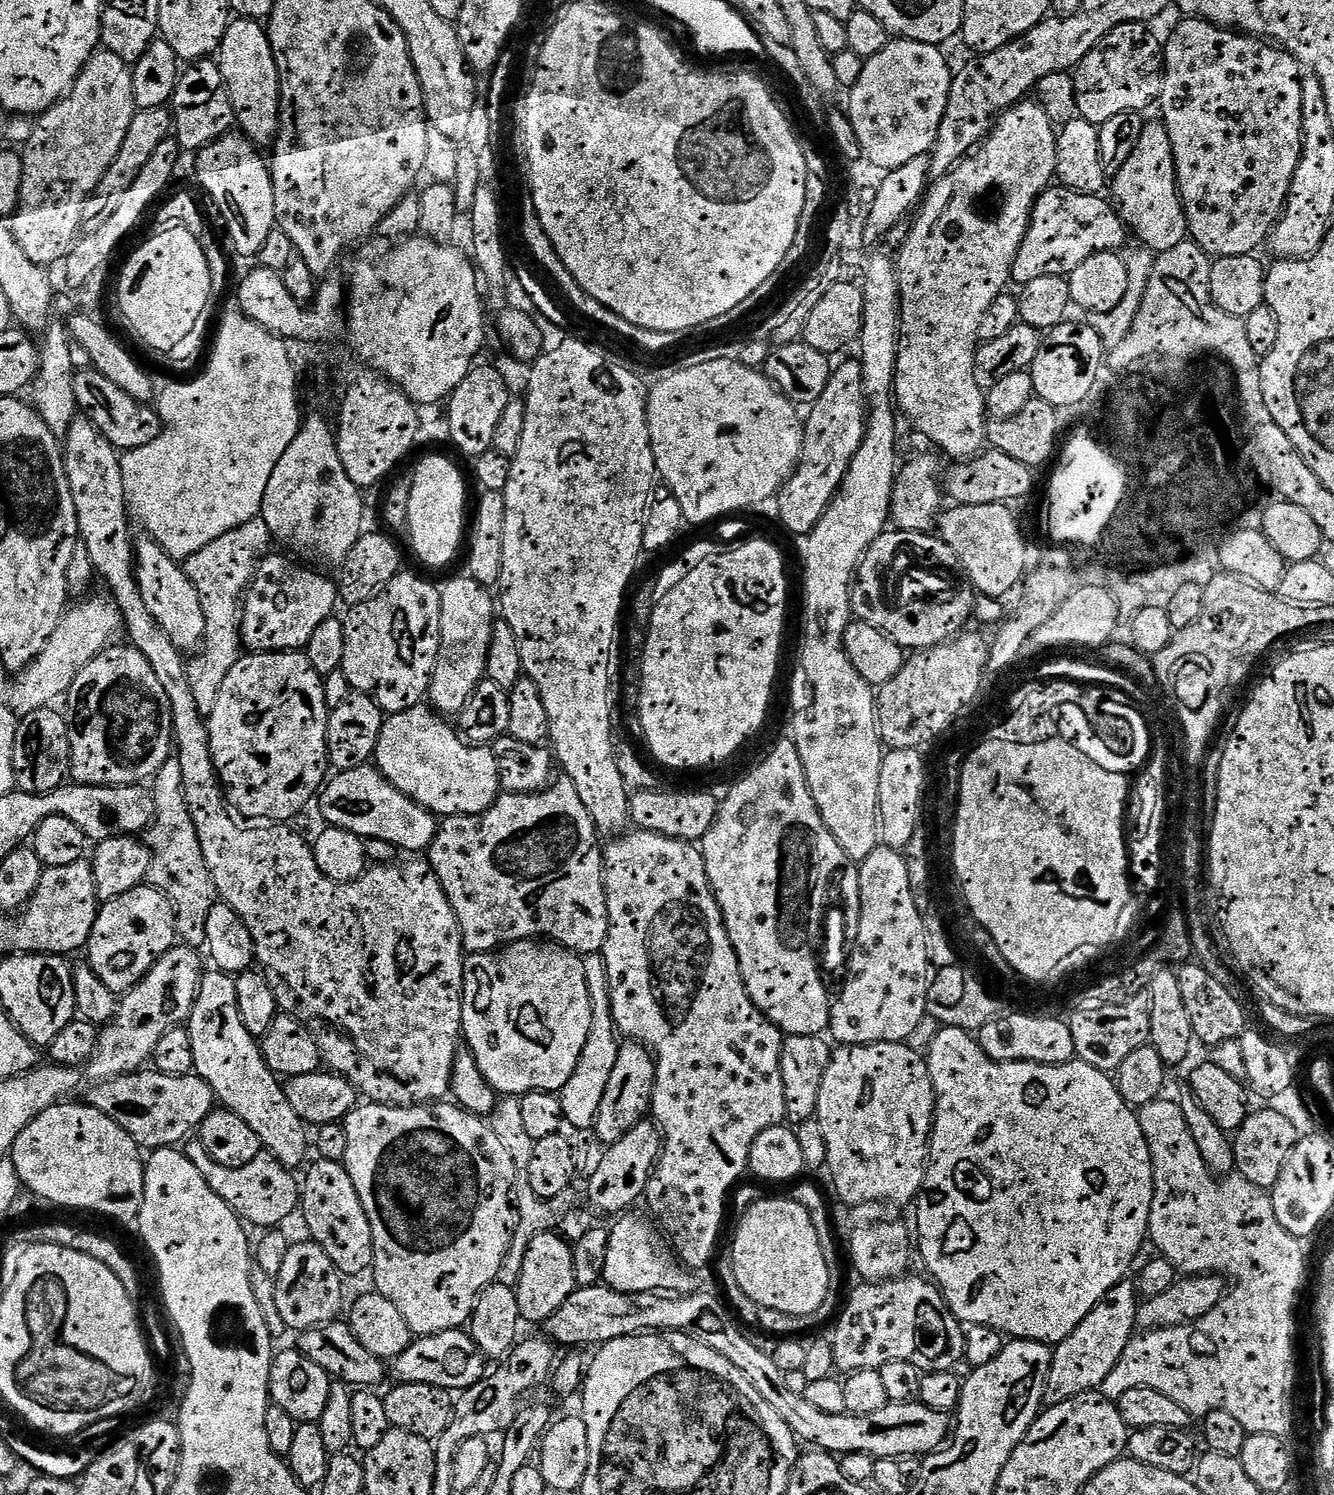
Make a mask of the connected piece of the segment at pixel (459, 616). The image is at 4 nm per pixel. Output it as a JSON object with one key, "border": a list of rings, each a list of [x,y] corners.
{"border":[[[461,574],[457,580],[442,584],[440,594],[440,645],[438,658],[432,671],[427,699],[437,713],[459,714],[470,702],[476,687],[488,675],[488,655],[492,645],[494,596],[478,581]]]}

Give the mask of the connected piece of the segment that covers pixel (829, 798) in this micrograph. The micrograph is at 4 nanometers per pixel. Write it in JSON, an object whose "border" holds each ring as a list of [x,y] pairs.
{"border":[[[803,561],[804,571],[804,604],[808,607],[808,621],[804,624],[804,645],[800,648],[800,661],[796,664],[796,673],[792,676],[792,721],[789,722],[790,739],[798,746],[798,758],[802,758],[802,766],[806,774],[806,782],[810,786],[810,794],[820,811],[820,817],[825,826],[834,834],[838,846],[842,846],[845,857],[849,861],[859,862],[865,860],[872,851],[881,843],[880,834],[880,807],[878,806],[878,778],[882,778],[882,762],[886,745],[880,738],[880,717],[878,715],[878,696],[873,685],[867,684],[854,670],[846,650],[844,649],[844,635],[854,617],[851,610],[851,596],[854,577],[857,575],[857,567],[853,564],[811,564]]]}

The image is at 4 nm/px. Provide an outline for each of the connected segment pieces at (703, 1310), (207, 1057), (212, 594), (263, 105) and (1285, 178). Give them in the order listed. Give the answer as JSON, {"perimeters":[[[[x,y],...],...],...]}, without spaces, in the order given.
{"perimeters":[[[[607,1286],[577,1288],[570,1299],[561,1308],[554,1310],[549,1320],[544,1321],[542,1328],[543,1331],[548,1331],[547,1339],[560,1346],[561,1344],[570,1344],[566,1346],[592,1344],[596,1336],[600,1342],[617,1340],[623,1336],[633,1335],[637,1330],[647,1330],[649,1333],[656,1334],[661,1330],[686,1329],[688,1335],[693,1336],[698,1342],[722,1354],[722,1358],[726,1358],[730,1366],[742,1370],[750,1386],[754,1386],[754,1390],[758,1390],[758,1394],[762,1394],[762,1398],[766,1398],[766,1402],[770,1402],[770,1406],[778,1410],[782,1422],[790,1426],[790,1430],[797,1438],[803,1443],[805,1440],[813,1449],[829,1454],[857,1452],[882,1460],[899,1456],[923,1458],[937,1451],[949,1439],[949,1413],[930,1410],[919,1402],[915,1404],[888,1403],[882,1410],[874,1410],[874,1414],[865,1416],[820,1412],[817,1407],[812,1406],[806,1400],[803,1394],[788,1388],[789,1377],[782,1370],[778,1370],[771,1351],[763,1352],[747,1336],[749,1333],[738,1323],[729,1305],[719,1295],[717,1296],[711,1296],[703,1290],[697,1290],[689,1295],[687,1299],[692,1306],[692,1316],[635,1316],[633,1312],[630,1316],[626,1316],[626,1295],[619,1294]]],[[[211,971],[201,975],[196,1001],[186,1021],[190,1046],[194,1050],[195,1075],[211,1086],[212,1093],[223,1107],[238,1114],[238,1118],[258,1134],[261,1145],[271,1155],[288,1168],[299,1169],[300,1159],[307,1154],[308,1148],[310,1152],[309,1129],[304,1120],[294,1114],[294,1106],[286,1102],[281,1081],[268,1069],[257,1037],[242,1026],[235,979],[229,973]]],[[[257,518],[251,520],[233,532],[227,532],[222,538],[210,542],[198,554],[186,561],[186,571],[192,585],[198,590],[204,606],[206,630],[200,649],[189,659],[188,681],[190,690],[196,699],[198,710],[202,714],[212,711],[212,703],[218,698],[218,690],[224,681],[225,671],[233,668],[243,656],[240,628],[242,617],[242,597],[254,579],[258,568],[256,551],[270,544],[266,522]]],[[[233,19],[220,43],[218,63],[239,131],[253,145],[271,145],[280,130],[280,71],[265,31],[253,21]]],[[[1184,18],[1179,22],[1181,24],[1177,26],[1176,33],[1169,38],[1168,44],[1166,40],[1162,48],[1164,89],[1160,91],[1158,108],[1164,111],[1162,123],[1170,134],[1172,158],[1176,167],[1176,187],[1180,189],[1183,213],[1188,220],[1188,236],[1212,258],[1250,256],[1257,251],[1255,248],[1259,244],[1263,245],[1267,241],[1272,227],[1280,219],[1280,213],[1284,211],[1284,203],[1288,200],[1294,170],[1298,170],[1303,134],[1303,94],[1300,89],[1301,77],[1296,74],[1298,64],[1287,51],[1277,50],[1247,34],[1237,34],[1235,31],[1225,30],[1199,18]]]]}

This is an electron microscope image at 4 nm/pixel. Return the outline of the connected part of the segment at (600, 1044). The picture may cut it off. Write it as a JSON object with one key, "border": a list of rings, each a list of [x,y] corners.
{"border":[[[588,954],[583,957],[588,965],[586,970],[586,986],[590,990],[590,1034],[586,1038],[586,1046],[582,1050],[582,1058],[578,1058],[578,1066],[574,1074],[570,1074],[570,1082],[560,1089],[558,1095],[562,1102],[565,1121],[576,1128],[591,1129],[596,1123],[596,1115],[602,1106],[602,1094],[606,1094],[606,1086],[610,1086],[610,1074],[614,1070],[614,1062],[618,1062],[621,1041],[618,1039],[616,1023],[612,1017],[610,998],[612,987],[608,984],[606,962],[603,955]]]}

